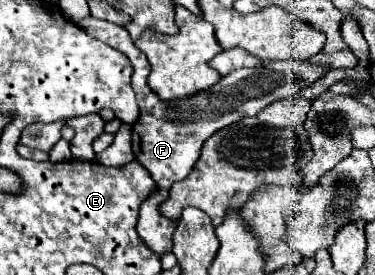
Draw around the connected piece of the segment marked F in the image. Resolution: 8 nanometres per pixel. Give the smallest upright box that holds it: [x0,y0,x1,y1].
[80,16,328,254]

